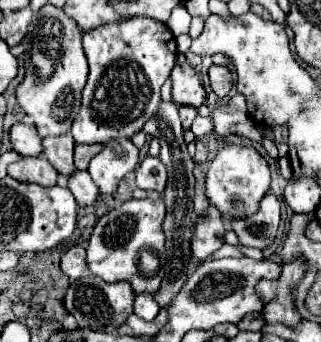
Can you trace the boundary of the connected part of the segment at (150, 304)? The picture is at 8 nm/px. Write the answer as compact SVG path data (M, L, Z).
M141 293L141 295L137 295L137 297L135 297L133 313L135 313L135 315L139 315L141 319L145 319L145 321L155 319L155 317L157 317L157 313L159 313L159 309L161 309L161 307L155 303L155 299L153 299L153 295L151 295L151 293Z

